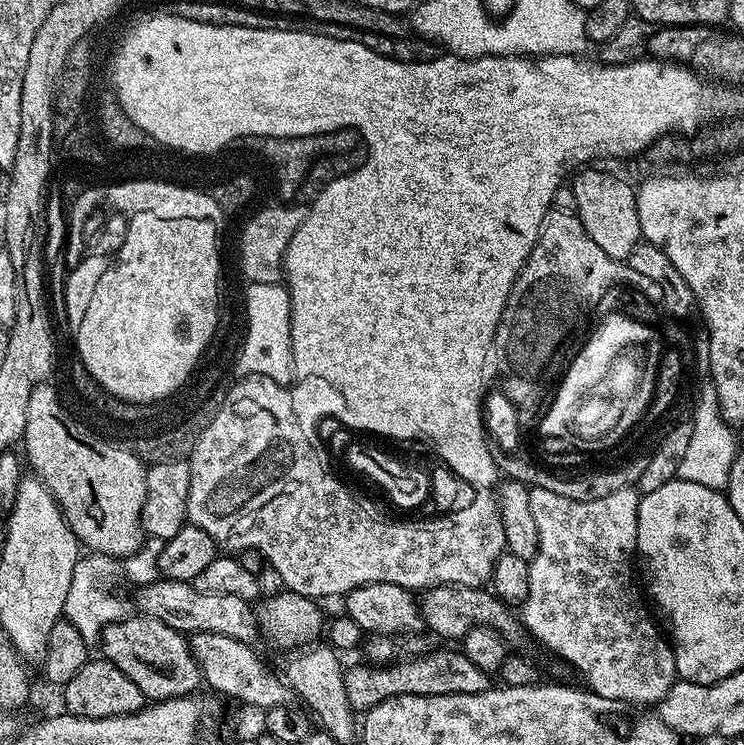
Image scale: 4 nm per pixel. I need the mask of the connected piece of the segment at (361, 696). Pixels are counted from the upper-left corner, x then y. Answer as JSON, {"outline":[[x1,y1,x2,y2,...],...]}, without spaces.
{"outline":[[462,650,428,652,425,656,414,657,413,660,399,660,387,666,377,666,375,663,356,664,345,671,344,681,353,712,357,714,368,712,374,706,378,706,378,702,391,696,482,694,494,684,493,677,487,672,478,670,478,666,474,666,474,662,470,662,470,658,466,658]]}

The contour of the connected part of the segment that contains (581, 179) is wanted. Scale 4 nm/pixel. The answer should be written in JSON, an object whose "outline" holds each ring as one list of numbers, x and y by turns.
{"outline":[[600,166,585,167,571,177,570,187,574,190,576,199,575,213,580,217,586,234,594,238,595,244,605,254,610,254,610,258,615,260,627,261,628,255,642,240,636,205,636,188,628,185,622,177,611,176,610,173,596,167]]}

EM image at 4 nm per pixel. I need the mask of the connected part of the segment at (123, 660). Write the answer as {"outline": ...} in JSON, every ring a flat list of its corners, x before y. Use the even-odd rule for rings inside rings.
{"outline":[[143,614,129,615,105,628,102,635,103,644,103,659,118,666,118,670,122,670,122,674,126,674,126,678,130,678,130,682,134,682,138,686,138,690,142,690,145,701,155,702,157,700,173,700,179,696,190,696,197,691,196,687,201,687,200,663,194,658,189,637,185,633,166,626,166,622,158,622,158,618,148,618]]}

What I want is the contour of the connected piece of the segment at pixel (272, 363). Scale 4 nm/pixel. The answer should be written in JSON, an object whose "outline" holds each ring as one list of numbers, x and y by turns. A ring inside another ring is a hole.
{"outline":[[283,283,279,284,248,284,246,290,248,293,244,296,244,312,248,315,248,329,244,332,244,340,242,336,242,343,238,348,238,355,236,358,236,372,240,376,265,376,266,378,274,378,274,382,288,386,293,383,294,369,292,366,292,335,290,334,290,318,292,317,292,300,288,297,288,289]]}

